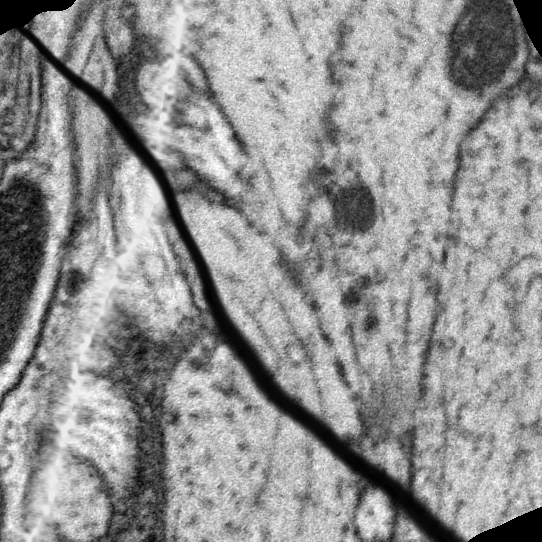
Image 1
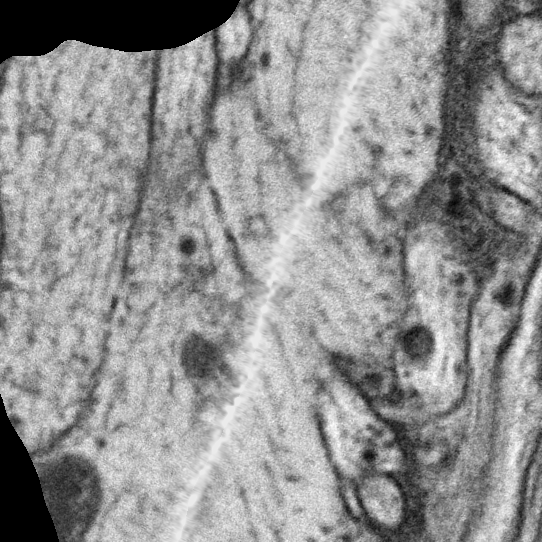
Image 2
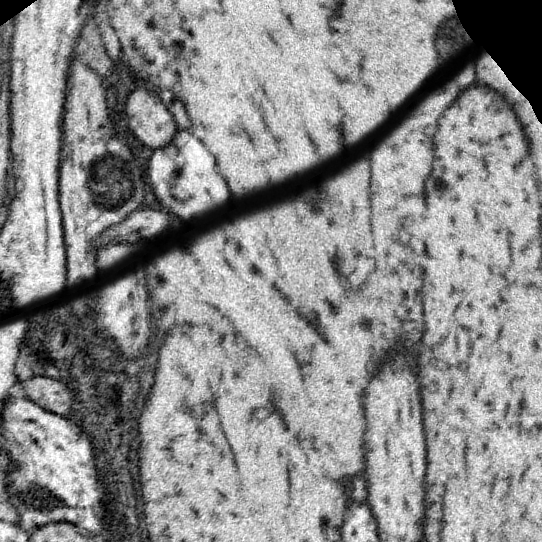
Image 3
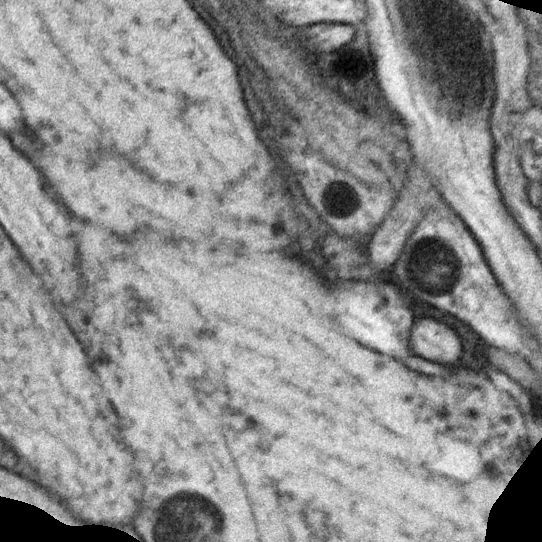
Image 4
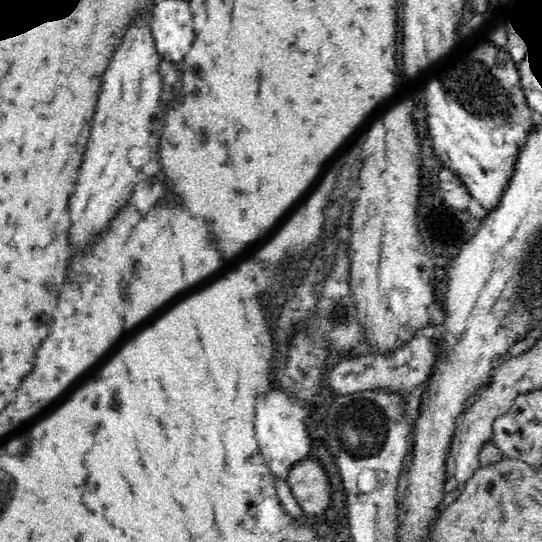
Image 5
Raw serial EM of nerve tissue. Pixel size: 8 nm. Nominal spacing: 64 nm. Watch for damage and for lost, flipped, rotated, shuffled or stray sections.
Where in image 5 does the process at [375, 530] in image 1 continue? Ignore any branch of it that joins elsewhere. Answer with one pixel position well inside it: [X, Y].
[171, 27]

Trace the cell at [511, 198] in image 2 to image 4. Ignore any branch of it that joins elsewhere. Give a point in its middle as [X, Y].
[328, 36]

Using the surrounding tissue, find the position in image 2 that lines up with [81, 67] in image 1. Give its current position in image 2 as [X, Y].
[458, 523]

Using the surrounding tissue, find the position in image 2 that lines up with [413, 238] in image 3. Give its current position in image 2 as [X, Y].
[123, 314]

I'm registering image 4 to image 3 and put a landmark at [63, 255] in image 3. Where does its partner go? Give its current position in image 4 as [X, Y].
[429, 179]

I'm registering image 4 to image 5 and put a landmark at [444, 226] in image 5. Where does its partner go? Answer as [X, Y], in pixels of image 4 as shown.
[351, 63]

